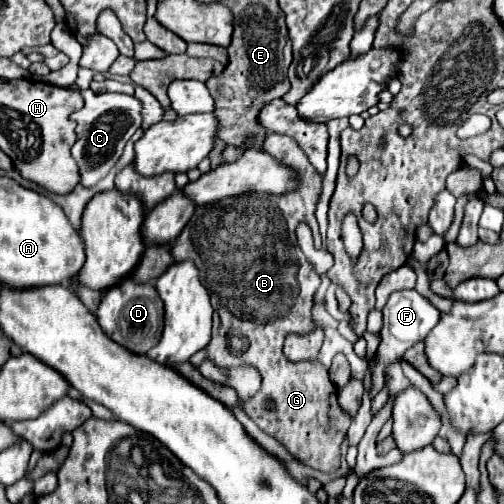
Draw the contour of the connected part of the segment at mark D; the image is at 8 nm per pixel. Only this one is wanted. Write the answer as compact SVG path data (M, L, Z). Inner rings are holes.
M132 278L122 280L102 298L102 304L98 308L98 324L114 342L126 346L136 354L146 354L154 344L158 344L164 328L164 304L158 296L156 286L152 282L142 284Z

